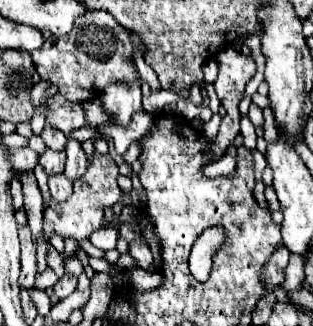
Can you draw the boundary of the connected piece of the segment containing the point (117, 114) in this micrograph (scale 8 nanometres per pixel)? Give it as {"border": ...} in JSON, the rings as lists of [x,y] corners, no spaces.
{"border":[[[110,84],[100,96],[106,114],[118,126],[130,126],[132,116],[142,112],[142,94],[140,84]]]}

